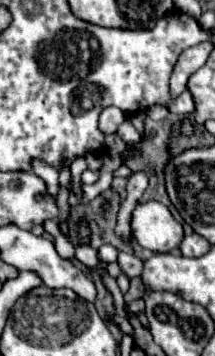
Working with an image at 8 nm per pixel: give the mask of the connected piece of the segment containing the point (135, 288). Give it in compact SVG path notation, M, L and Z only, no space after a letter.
M138 277L130 279L130 291L124 295L126 303L130 303L130 301L134 301L134 299L140 299L142 295L144 295L144 285L142 285L142 281L140 281Z

